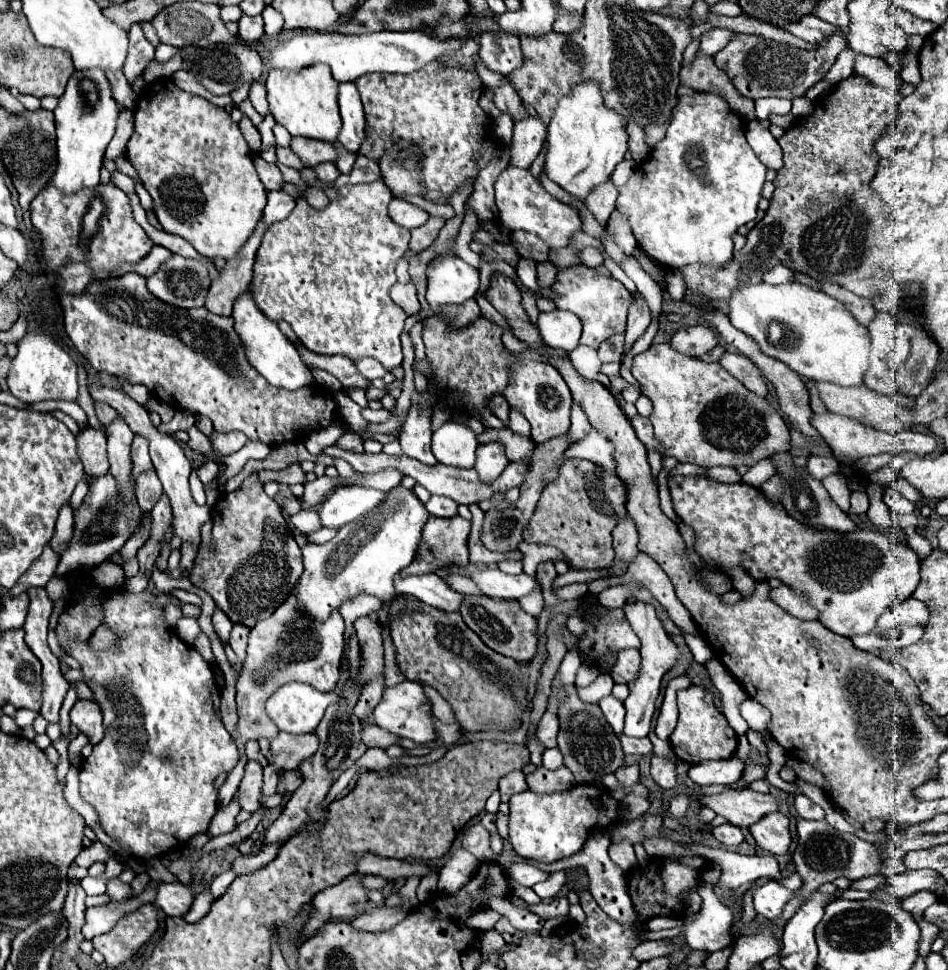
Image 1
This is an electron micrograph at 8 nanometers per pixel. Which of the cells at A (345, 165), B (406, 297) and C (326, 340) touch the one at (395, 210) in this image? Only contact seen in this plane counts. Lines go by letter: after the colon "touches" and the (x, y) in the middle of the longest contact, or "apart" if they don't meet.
A: apart
B: apart
C: touches (392, 219)

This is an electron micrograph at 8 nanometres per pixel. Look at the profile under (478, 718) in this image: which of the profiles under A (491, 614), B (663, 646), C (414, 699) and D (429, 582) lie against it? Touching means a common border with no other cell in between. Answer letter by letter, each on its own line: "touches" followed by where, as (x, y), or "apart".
A: touches (483, 641)
B: apart
C: touches (416, 681)
D: touches (431, 605)

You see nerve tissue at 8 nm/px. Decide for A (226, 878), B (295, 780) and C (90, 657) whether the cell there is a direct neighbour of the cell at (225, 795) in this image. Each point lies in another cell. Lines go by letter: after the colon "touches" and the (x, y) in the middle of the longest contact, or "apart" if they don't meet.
A: apart
B: apart
C: touches (235, 765)

